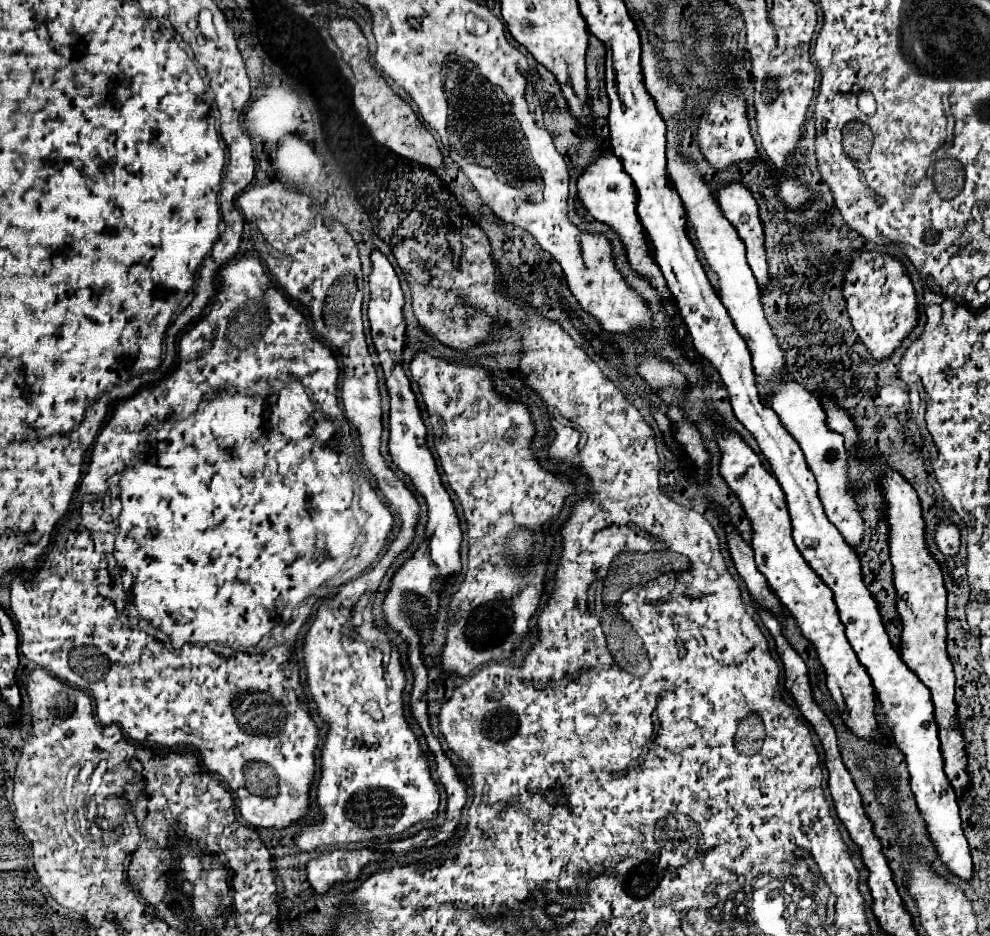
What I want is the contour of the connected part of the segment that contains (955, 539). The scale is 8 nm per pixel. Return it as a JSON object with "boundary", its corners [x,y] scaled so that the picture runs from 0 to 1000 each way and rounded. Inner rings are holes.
{"boundary":[[[947,557],[943,565],[943,578],[954,595],[966,595],[970,589],[970,563],[960,557]]]}

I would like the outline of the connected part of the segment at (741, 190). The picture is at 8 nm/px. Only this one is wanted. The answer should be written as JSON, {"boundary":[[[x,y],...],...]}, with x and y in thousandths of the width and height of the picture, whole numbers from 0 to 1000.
{"boundary":[[[737,196],[735,200],[727,202],[725,217],[731,232],[735,232],[735,236],[743,243],[747,255],[752,257],[756,283],[764,294],[768,309],[772,309],[776,302],[776,283],[772,270],[770,236],[766,232],[766,221],[762,210],[749,196]]]}

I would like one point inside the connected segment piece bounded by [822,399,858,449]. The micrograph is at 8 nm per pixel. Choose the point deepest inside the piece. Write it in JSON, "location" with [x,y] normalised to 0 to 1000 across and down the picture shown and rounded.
{"location":[846,448]}

